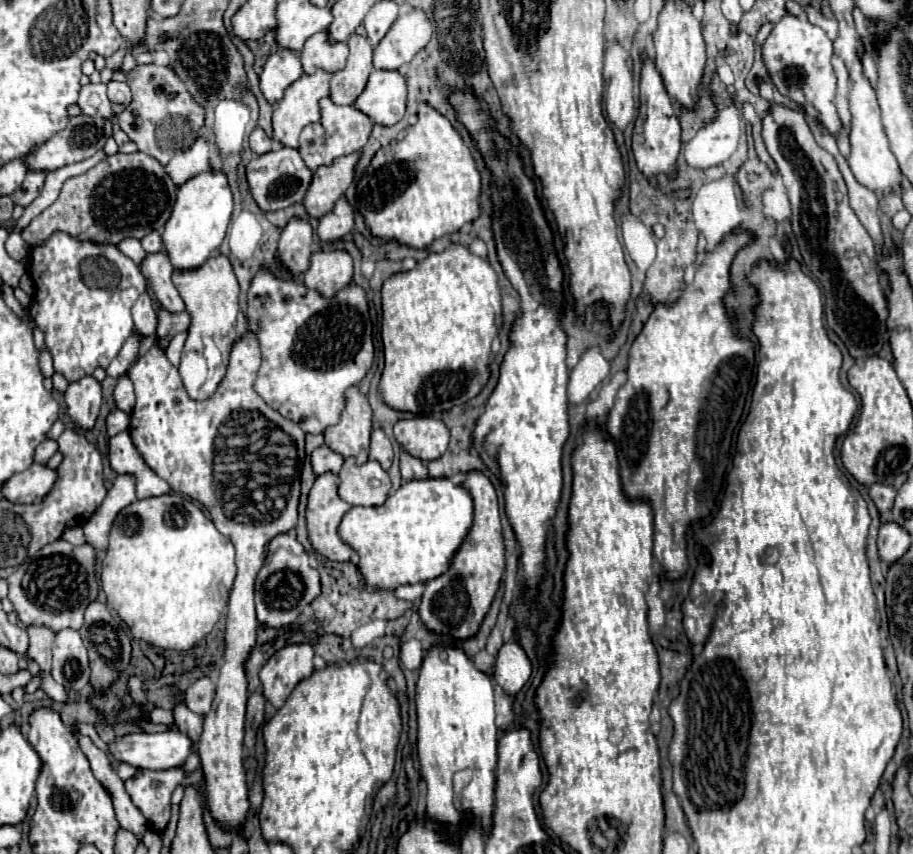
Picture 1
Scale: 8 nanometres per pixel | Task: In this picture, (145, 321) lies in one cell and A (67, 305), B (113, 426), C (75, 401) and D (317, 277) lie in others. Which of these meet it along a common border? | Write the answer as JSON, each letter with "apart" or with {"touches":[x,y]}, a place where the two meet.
{"A":{"touches":[131,311]},"B":"apart","C":"apart","D":"apart"}

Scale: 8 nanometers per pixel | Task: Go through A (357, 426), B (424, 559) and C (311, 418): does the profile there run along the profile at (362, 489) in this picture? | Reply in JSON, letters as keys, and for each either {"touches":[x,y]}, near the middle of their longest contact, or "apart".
{"A":{"touches":[355,460]},"B":{"touches":[373,505]},"C":"apart"}

